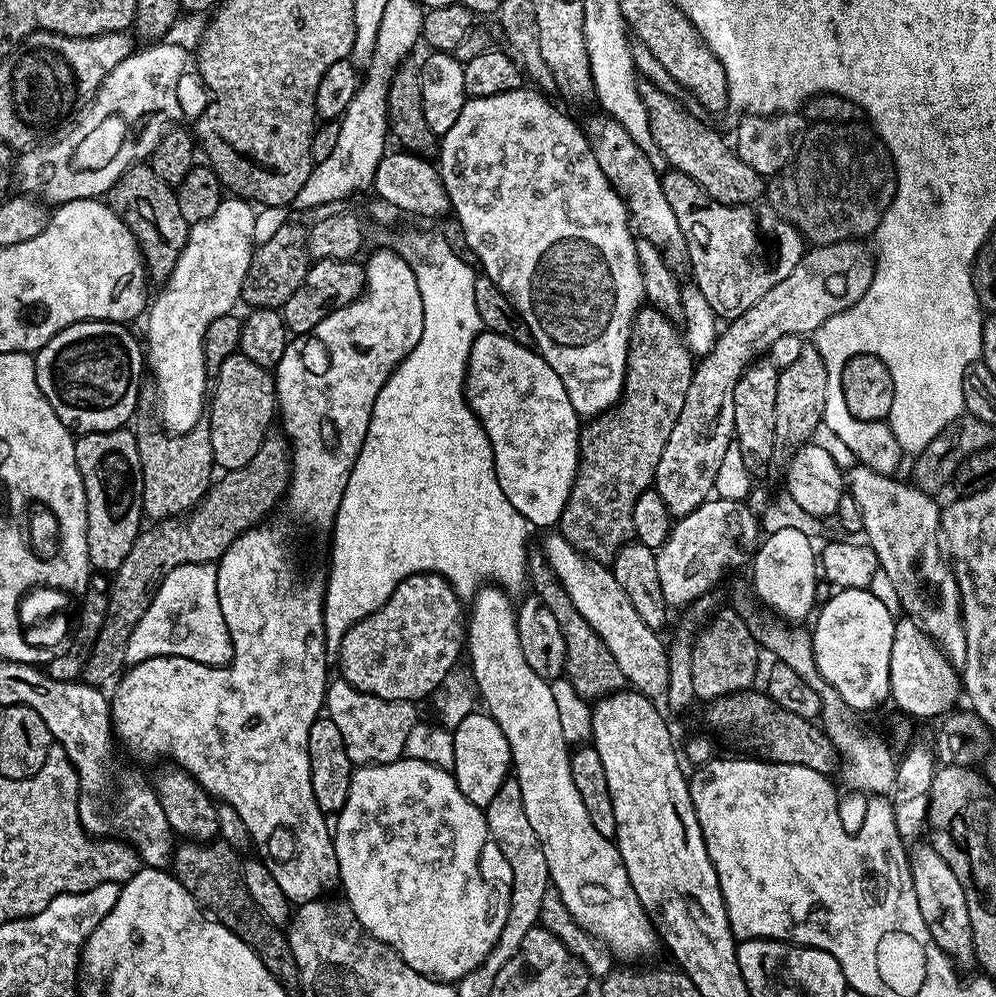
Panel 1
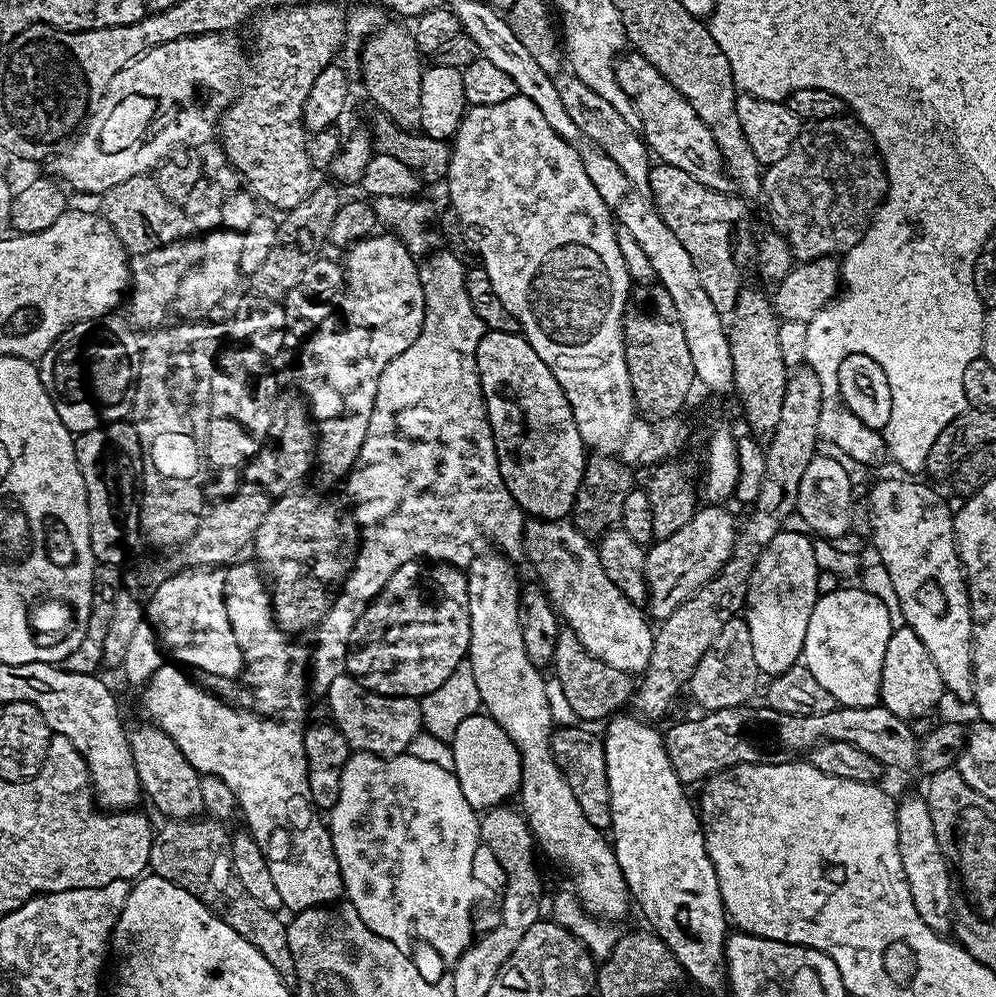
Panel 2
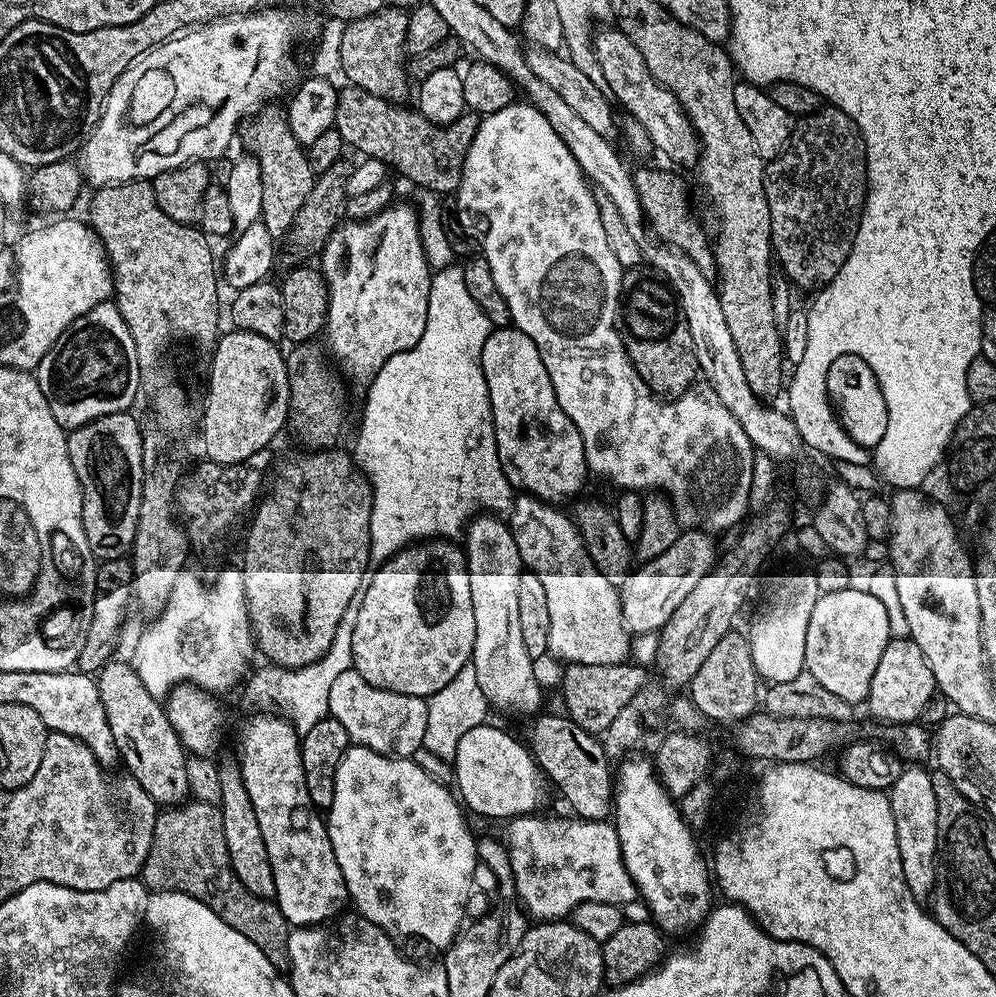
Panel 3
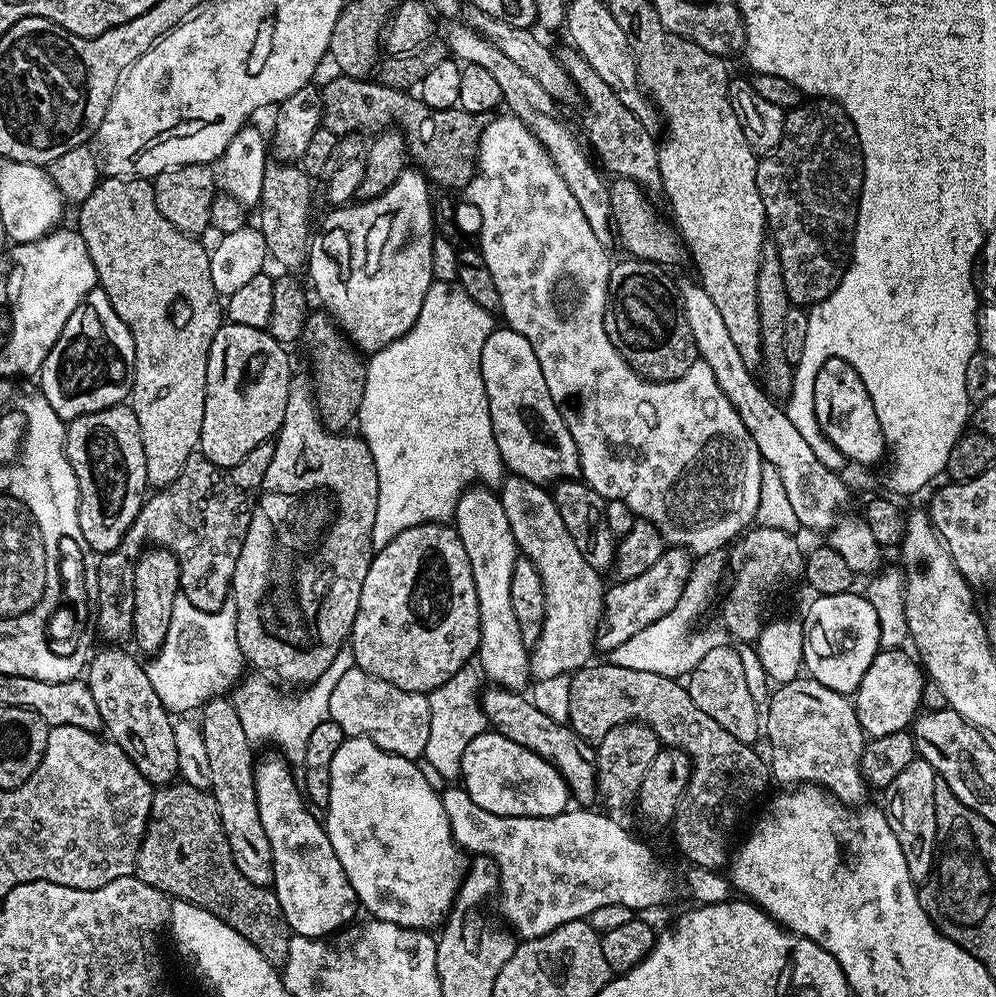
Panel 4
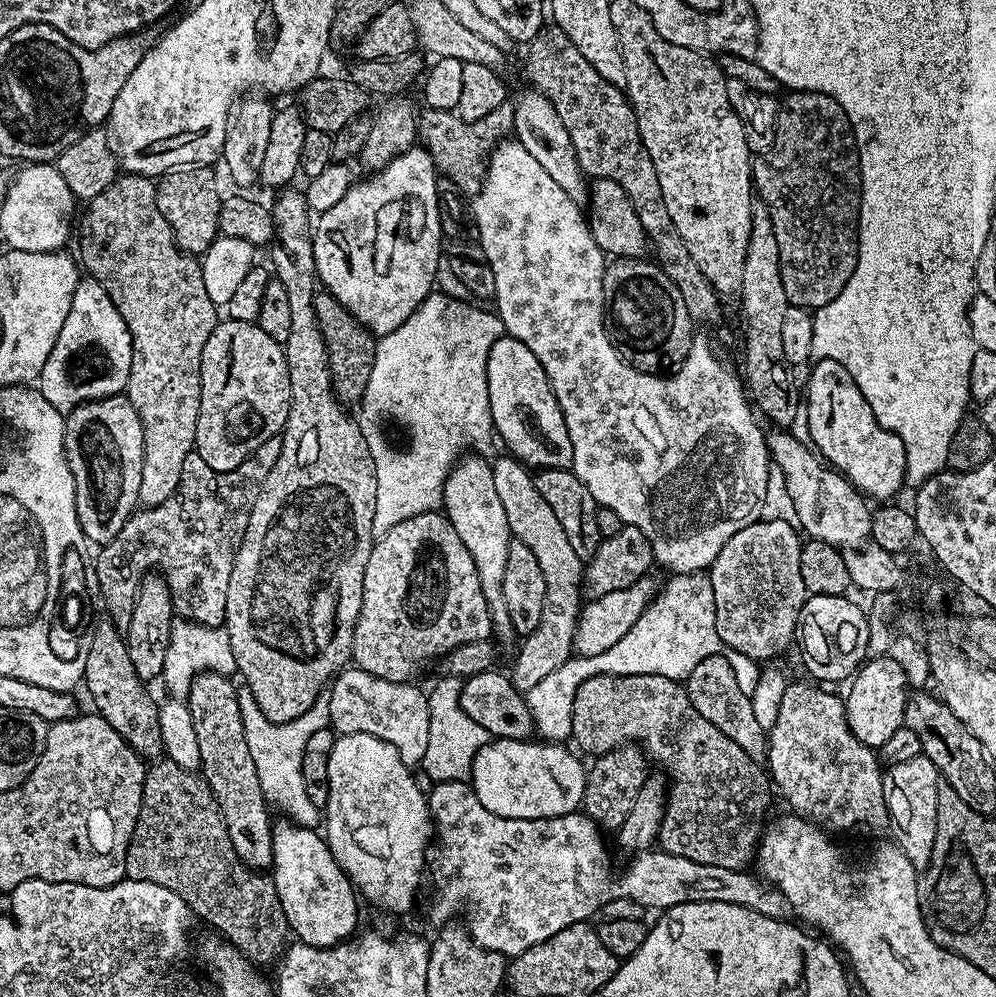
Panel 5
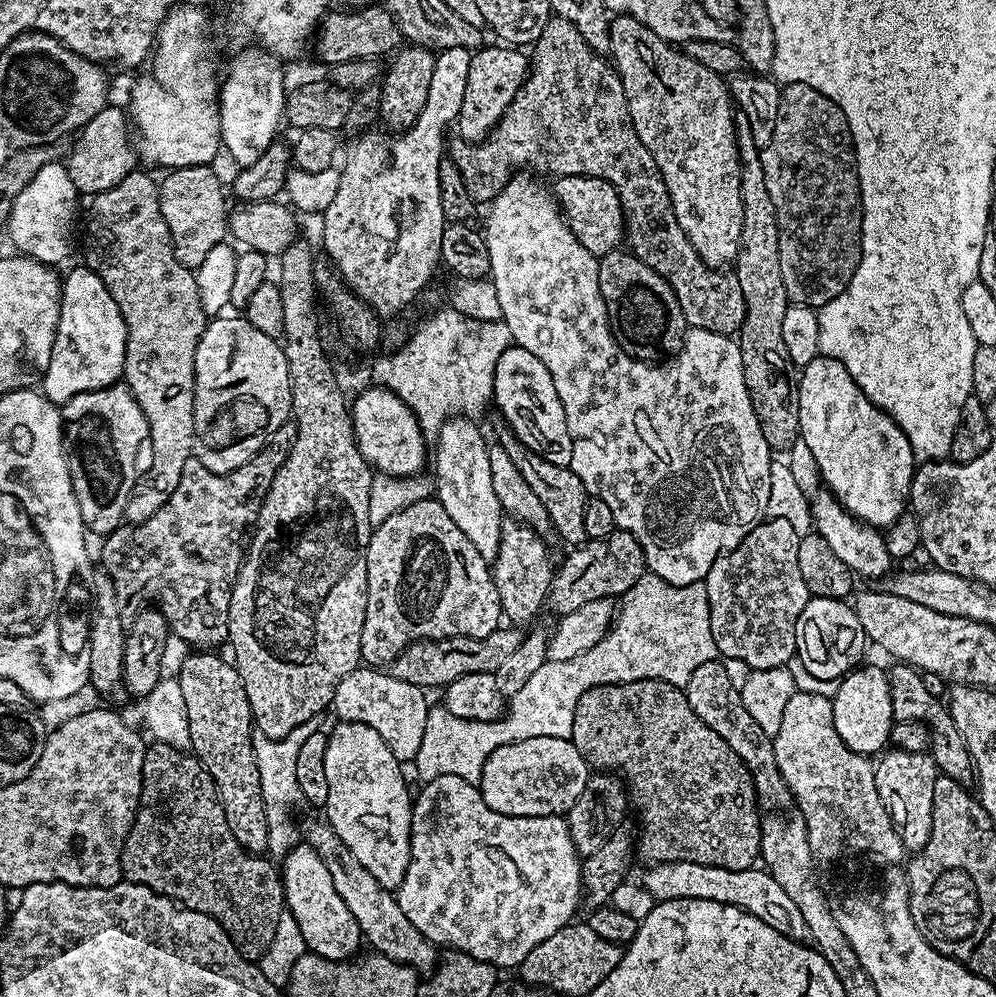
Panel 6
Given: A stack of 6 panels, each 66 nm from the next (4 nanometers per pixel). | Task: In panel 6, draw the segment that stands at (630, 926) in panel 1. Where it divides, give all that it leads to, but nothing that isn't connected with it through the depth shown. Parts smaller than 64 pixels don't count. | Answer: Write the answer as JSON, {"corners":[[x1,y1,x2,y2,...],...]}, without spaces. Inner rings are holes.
{"corners":[[454,416,434,437,436,444,436,476,434,475,434,496,454,518,458,530,470,538,478,554,489,562,496,559,502,538,502,526,506,519,504,508,494,495,490,475,489,441,484,440,475,419]]}

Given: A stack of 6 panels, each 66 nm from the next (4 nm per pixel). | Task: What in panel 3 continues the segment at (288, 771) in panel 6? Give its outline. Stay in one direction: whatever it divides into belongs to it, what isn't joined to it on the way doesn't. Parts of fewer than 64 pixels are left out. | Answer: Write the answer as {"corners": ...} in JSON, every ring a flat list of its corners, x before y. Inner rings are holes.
{"corners":[[350,607,346,610,346,614,334,634,334,642,330,642,330,650,326,650,326,654,322,654,322,658,318,662,307,664,304,668,290,668,281,671,279,673,281,676,276,676,277,669,275,667,264,666,268,668,260,669,257,667,242,684,242,689,244,688,245,706,248,708,256,708,252,710,260,714,279,714,296,729,297,733,302,734,306,730,311,730,319,720,323,720,325,716,329,715,328,703,330,702,330,689,334,687,334,681,339,678,341,674,346,674,346,670,353,668,352,635,354,634,355,621,356,608]]}

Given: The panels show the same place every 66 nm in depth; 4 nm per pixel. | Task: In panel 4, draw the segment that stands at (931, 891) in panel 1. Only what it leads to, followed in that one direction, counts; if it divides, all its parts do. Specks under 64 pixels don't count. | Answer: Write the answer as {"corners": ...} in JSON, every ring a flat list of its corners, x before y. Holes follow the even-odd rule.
{"corners":[[917,758,894,778,887,788,888,804,886,815,894,830,894,838,898,838,898,846,902,846,902,854,906,858,906,870,910,870,910,878,923,882,933,875,936,862,936,815,934,814,934,782,936,771,930,762]]}

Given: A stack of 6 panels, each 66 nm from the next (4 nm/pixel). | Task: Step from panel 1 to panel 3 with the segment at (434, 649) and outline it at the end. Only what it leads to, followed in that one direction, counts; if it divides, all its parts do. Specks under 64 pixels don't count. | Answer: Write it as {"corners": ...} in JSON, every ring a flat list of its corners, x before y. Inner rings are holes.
{"corners":[[444,538,417,543,371,573,358,600,352,635,352,666,370,686,427,698,469,667,474,650,474,602,470,602,465,549,452,544]]}

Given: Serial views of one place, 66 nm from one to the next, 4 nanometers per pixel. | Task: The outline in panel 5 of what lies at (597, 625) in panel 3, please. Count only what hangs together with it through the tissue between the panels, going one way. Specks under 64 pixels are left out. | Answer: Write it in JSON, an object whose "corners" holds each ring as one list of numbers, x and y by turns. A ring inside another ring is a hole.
{"corners":[[503,454,491,461,494,474,494,490,506,509,506,522,510,522,510,530,515,539,521,540,530,550,534,550,534,558,538,558,538,566,542,569,542,578,546,578,546,594,542,606,542,622,538,622,538,630,523,637,520,649,516,652,516,661,512,664,510,679,514,687,527,694,531,688,546,674,558,670,570,659,573,651,572,639,576,633,576,621,580,618,582,607,582,588,585,565,574,554,562,525,554,515,554,510,538,494,536,477,527,464,521,464,515,456]]}

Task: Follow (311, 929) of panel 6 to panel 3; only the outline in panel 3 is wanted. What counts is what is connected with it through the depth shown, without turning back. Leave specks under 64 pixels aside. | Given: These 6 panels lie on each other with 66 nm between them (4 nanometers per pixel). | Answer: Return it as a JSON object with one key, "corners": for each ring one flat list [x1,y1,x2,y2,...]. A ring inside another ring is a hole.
{"corners":[[256,714,253,717,240,732,238,767,246,786,246,794,250,794,250,802,254,802,258,826,262,826,266,854,274,870,276,905,292,926,311,926,334,920,345,911,344,904,349,903,348,887,342,878,342,866,338,866,338,858,334,858,325,817,313,808,310,794,306,790,306,778,302,774,300,736,283,717,270,714]]}

